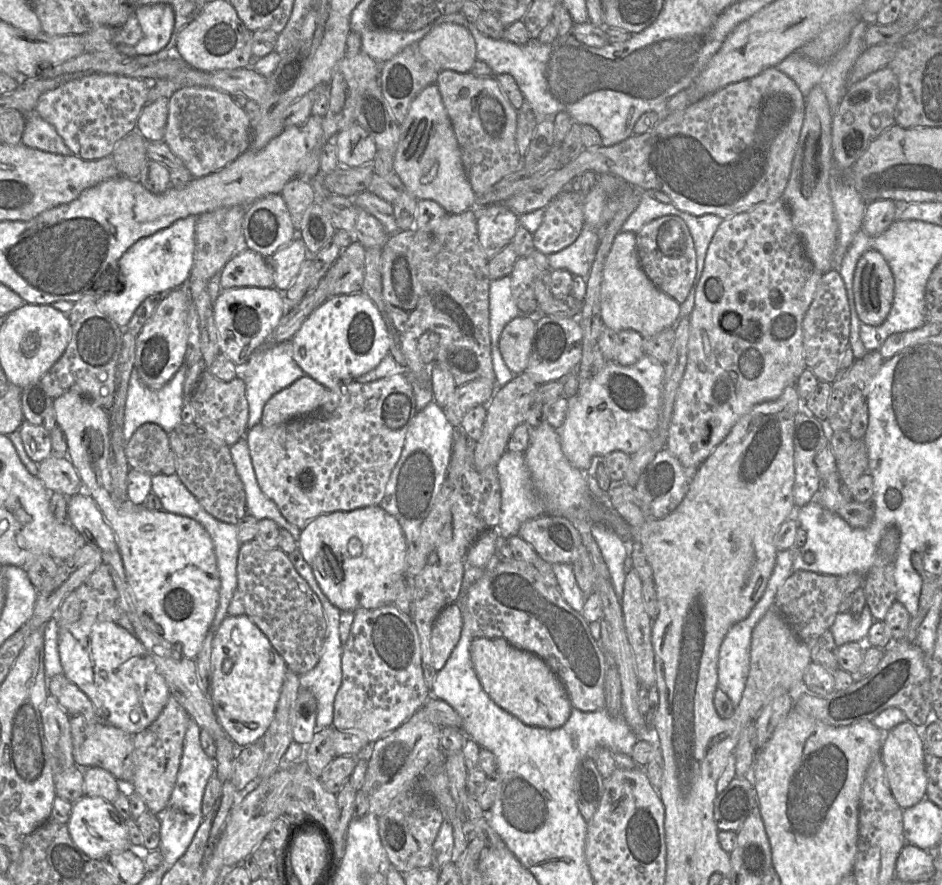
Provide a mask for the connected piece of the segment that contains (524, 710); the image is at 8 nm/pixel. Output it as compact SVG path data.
M474 638L470 645L474 670L489 697L530 727L558 729L569 719L571 701L561 680L539 656L512 646L504 638Z

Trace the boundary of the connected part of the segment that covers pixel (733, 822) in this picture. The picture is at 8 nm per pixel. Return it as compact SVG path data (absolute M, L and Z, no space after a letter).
M735 777L714 800L714 820L718 830L738 832L756 806L758 799L752 778Z

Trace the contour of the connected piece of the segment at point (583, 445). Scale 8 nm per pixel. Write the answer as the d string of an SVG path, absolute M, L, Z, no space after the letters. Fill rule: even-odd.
M646 354L631 365L609 361L595 376L581 384L579 393L569 400L563 425L556 429L562 450L573 466L587 472L587 475L595 474L595 467L609 453L621 450L632 455L651 439L658 426L662 406L664 364Z

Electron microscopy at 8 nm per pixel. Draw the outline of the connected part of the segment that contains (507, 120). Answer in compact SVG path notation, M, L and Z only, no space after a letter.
M445 69L438 73L435 84L451 120L467 178L475 194L482 195L522 164L515 139L518 110L512 106L495 76L477 77L471 72Z

